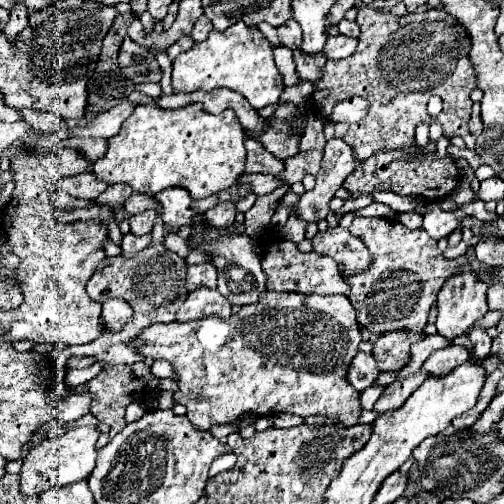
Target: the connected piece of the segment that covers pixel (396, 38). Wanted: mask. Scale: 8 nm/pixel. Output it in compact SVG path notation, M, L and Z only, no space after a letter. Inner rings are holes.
M420 6L416 12L404 16L382 14L374 8L360 8L356 22L360 26L360 44L356 52L344 60L328 60L322 68L322 76L314 82L308 108L318 116L328 118L334 106L350 96L360 96L370 102L368 114L356 124L334 124L336 136L346 144L352 144L356 164L364 162L374 152L400 150L406 156L418 152L414 144L414 130L420 122L442 124L444 136L460 136L466 148L472 150L476 138L468 130L470 120L470 92L476 88L476 74L468 60L470 40L464 28L446 12ZM432 96L440 96L444 108L438 116L428 116L426 102Z

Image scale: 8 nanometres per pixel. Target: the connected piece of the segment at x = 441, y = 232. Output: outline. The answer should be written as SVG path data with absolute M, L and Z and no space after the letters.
M430 202L428 210L424 212L424 224L422 228L428 232L428 236L432 236L434 240L440 240L444 236L448 236L454 228L458 228L458 218L452 212L444 212L440 208L438 202Z

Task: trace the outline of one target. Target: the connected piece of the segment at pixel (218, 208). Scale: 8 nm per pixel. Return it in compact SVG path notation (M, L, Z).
M232 200L218 202L214 208L204 212L204 220L208 220L208 224L214 228L230 226L234 222L234 216L236 216L236 204Z

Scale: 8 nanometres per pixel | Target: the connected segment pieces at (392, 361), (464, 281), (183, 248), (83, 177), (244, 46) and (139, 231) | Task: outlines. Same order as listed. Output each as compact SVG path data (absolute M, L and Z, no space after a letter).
M396 330L396 332L382 334L372 350L374 358L378 360L380 372L400 370L406 364L406 358L410 356L410 346L422 338L426 338L424 332Z
M460 272L444 282L438 292L438 334L452 340L466 334L470 326L488 312L486 304L488 284L476 276L476 272Z
M172 232L166 234L164 246L166 246L170 252L176 252L176 254L182 256L182 258L188 256L188 244L186 244L186 240L172 240Z
M92 172L60 178L60 188L64 192L68 192L70 196L76 196L76 198L86 198L86 200L96 200L104 190L108 190L108 186L110 184L102 184L102 180L96 180L96 176L92 176Z
M240 22L232 28L226 28L222 34L212 30L206 40L196 42L188 52L180 54L172 68L172 88L174 92L212 92L216 88L230 88L242 94L252 108L260 110L278 102L284 90L284 80L274 64L272 48L264 34L258 28L250 28Z
M146 210L146 212L138 212L138 214L128 216L128 222L130 222L130 232L132 232L132 234L136 234L136 236L148 234L148 232L152 230L154 216L156 216L156 212L154 212L154 210Z

